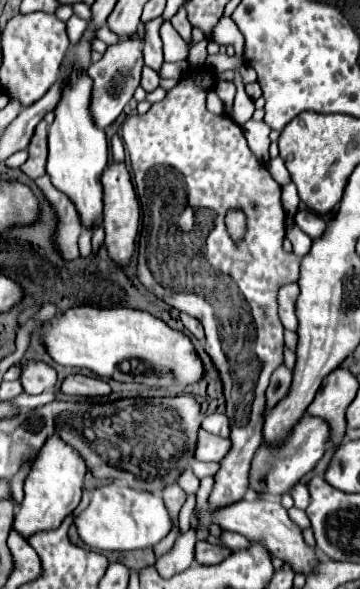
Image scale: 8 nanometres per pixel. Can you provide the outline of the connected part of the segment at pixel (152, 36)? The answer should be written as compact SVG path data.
M157 17L153 21L147 21L143 25L145 29L145 45L143 45L143 59L145 65L149 65L151 69L159 71L161 63L163 63L163 53L161 53L161 39L159 39L159 27L163 23L163 17Z

